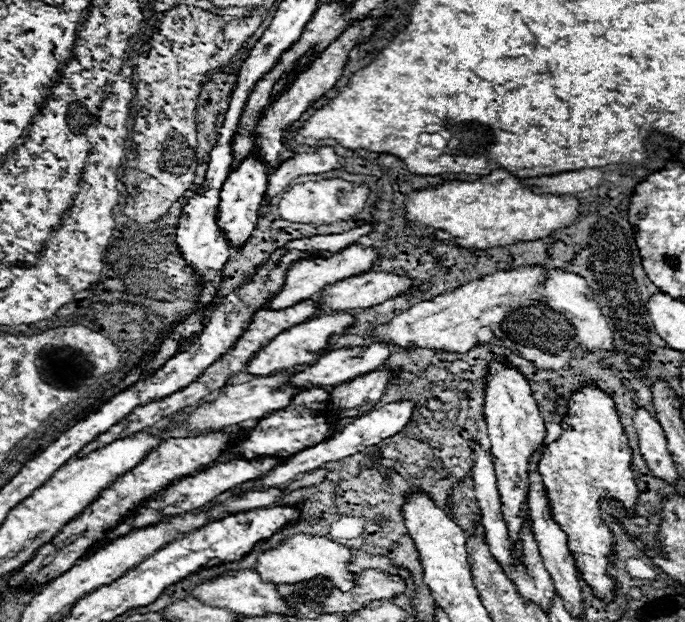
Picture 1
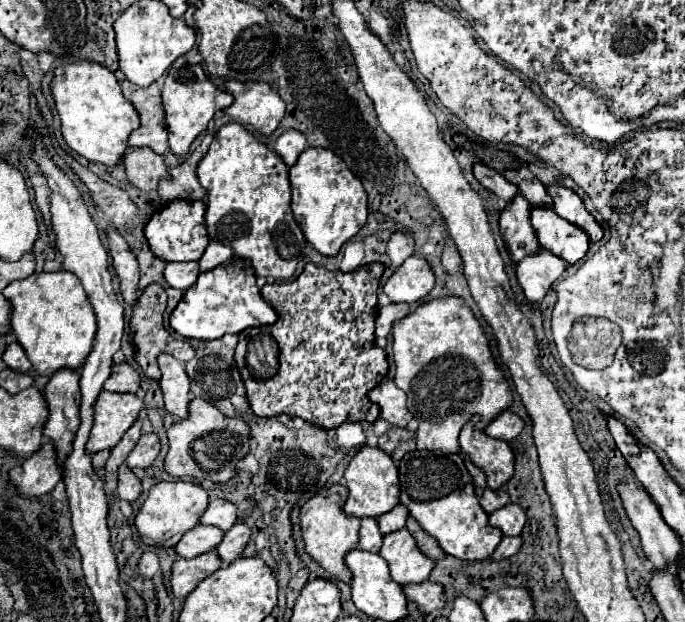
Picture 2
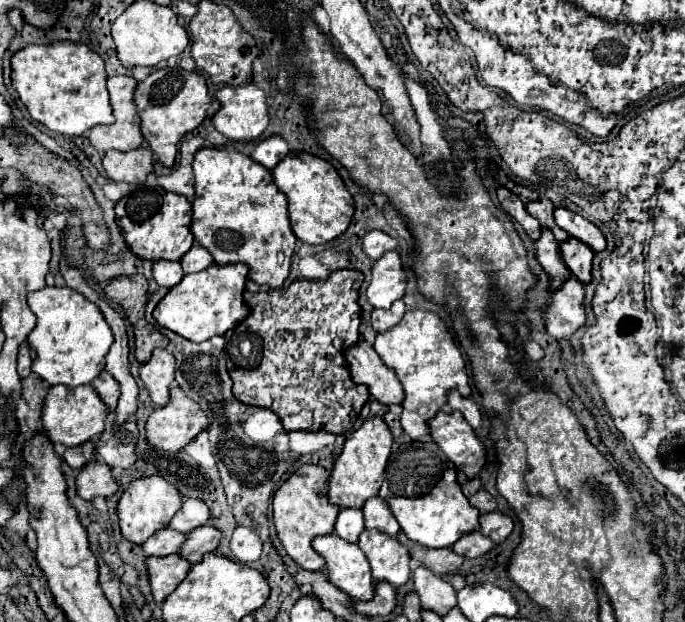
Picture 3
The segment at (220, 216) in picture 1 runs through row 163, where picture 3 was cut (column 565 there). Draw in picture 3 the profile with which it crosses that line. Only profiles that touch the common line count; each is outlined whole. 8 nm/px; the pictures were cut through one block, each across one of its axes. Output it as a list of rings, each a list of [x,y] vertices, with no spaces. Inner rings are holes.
[[[570,238],[560,244],[560,254],[562,254],[568,270],[582,284],[592,282],[592,258],[594,258],[592,248],[588,248],[584,242],[580,242],[576,238]]]

